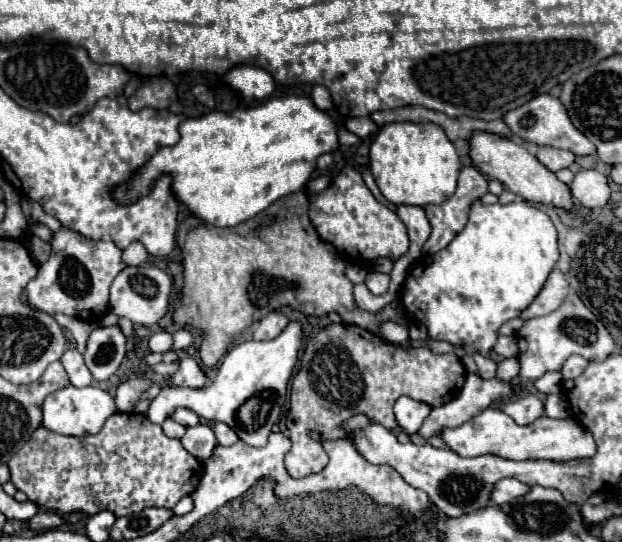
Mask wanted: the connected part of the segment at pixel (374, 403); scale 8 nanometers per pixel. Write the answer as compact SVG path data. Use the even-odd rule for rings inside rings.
M332 323L324 327L308 341L300 359L300 371L292 379L290 411L286 417L292 449L284 459L288 475L300 479L320 473L328 465L322 441L348 439L350 433L342 423L352 415L362 413L370 421L394 431L398 423L392 407L400 395L408 395L410 399L422 401L430 407L440 407L458 397L464 379L466 369L456 353L438 355L428 347L416 347L408 353L406 349L388 343L358 325ZM310 431L316 431L322 441L310 439Z

